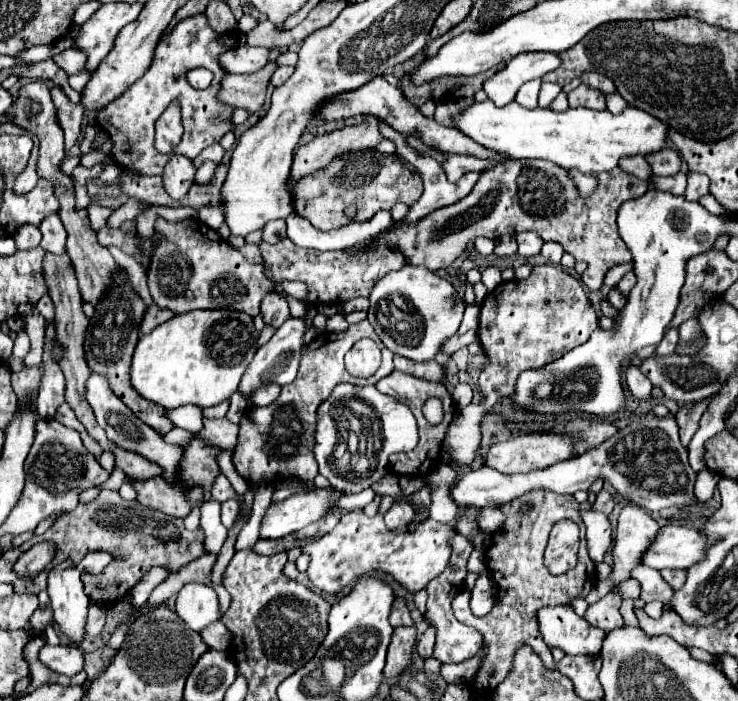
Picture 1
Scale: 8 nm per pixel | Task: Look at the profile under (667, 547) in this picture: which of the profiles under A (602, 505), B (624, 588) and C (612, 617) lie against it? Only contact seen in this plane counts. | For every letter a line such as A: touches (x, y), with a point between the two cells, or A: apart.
A: apart
B: apart
C: apart

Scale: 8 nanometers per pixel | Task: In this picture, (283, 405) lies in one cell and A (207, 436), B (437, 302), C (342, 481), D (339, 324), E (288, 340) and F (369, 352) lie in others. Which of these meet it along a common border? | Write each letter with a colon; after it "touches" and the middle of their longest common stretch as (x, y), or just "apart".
A: touches (237, 437)
B: touches (379, 337)
C: touches (316, 415)
D: touches (338, 331)
E: touches (298, 368)
F: touches (352, 347)

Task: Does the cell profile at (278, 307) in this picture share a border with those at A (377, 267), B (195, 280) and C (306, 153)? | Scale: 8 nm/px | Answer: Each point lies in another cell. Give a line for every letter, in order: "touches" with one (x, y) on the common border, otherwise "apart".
A: touches (280, 293)
B: touches (262, 299)
C: apart

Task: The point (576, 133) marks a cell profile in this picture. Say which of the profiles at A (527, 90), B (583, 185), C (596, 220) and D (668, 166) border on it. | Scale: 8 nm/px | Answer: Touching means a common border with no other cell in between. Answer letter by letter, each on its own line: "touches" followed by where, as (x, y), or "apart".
A: touches (523, 106)
B: touches (582, 171)
C: touches (540, 158)
D: touches (657, 150)

